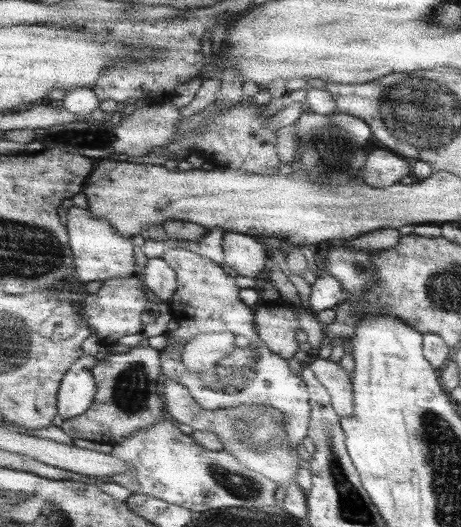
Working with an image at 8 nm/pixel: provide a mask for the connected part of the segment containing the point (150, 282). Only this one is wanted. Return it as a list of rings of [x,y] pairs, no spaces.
[[[151,259],[145,265],[143,275],[147,289],[159,299],[159,303],[171,303],[171,299],[179,291],[177,271],[165,259]]]

